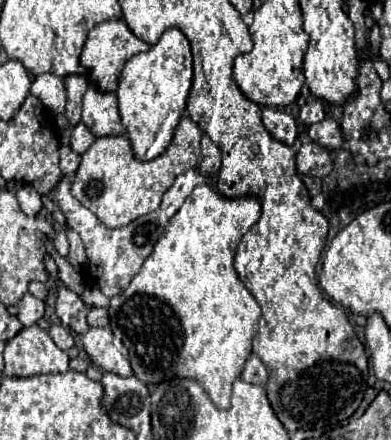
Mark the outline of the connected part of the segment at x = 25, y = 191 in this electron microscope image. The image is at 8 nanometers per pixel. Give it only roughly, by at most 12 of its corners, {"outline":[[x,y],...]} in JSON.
{"outline":[[30,184],[18,188],[20,210],[36,216],[42,208],[42,196]]}

